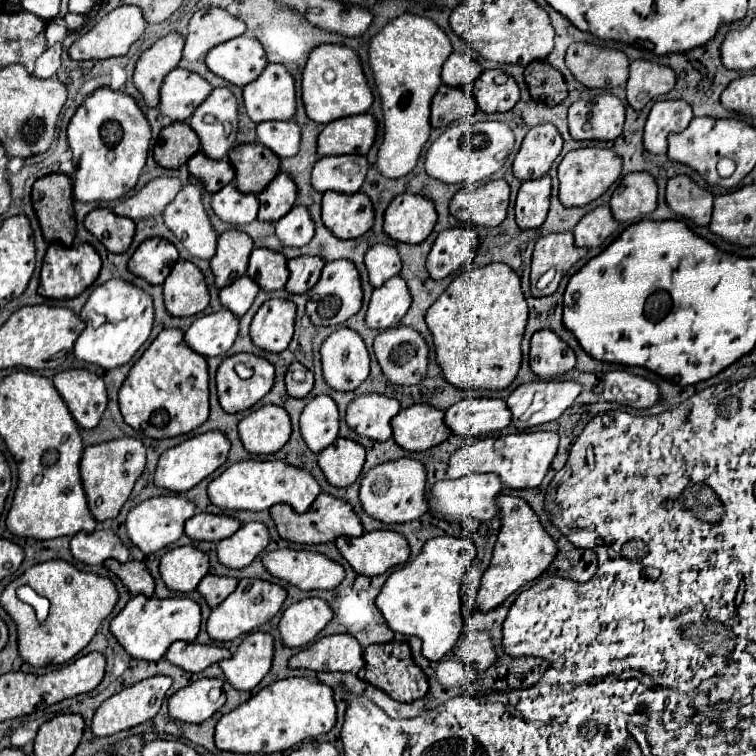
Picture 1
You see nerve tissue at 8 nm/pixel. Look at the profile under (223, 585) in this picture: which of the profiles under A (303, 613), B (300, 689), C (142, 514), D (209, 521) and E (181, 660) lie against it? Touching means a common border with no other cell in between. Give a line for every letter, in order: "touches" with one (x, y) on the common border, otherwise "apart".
A: apart
B: apart
C: apart
D: apart
E: apart

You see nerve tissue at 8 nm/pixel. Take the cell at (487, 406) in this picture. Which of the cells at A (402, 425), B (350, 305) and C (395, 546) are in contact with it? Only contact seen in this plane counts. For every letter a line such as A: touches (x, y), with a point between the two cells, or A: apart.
A: touches (445, 424)
B: apart
C: apart

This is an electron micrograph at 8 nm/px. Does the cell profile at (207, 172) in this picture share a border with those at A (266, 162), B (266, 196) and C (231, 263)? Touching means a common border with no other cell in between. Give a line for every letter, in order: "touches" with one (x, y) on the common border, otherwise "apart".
A: touches (232, 166)
B: apart
C: apart

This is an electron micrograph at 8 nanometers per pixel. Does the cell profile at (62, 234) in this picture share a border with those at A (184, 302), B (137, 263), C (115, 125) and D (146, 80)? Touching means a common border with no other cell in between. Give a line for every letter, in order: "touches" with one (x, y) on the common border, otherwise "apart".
A: apart
B: apart
C: touches (71, 189)
D: apart

